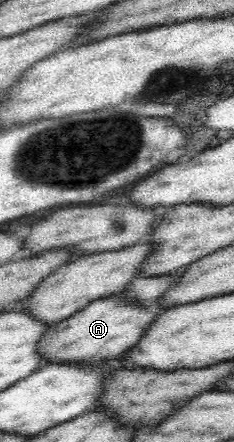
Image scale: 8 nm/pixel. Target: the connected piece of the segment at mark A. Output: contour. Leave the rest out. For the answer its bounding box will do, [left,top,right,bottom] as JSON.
[39,271,180,363]

